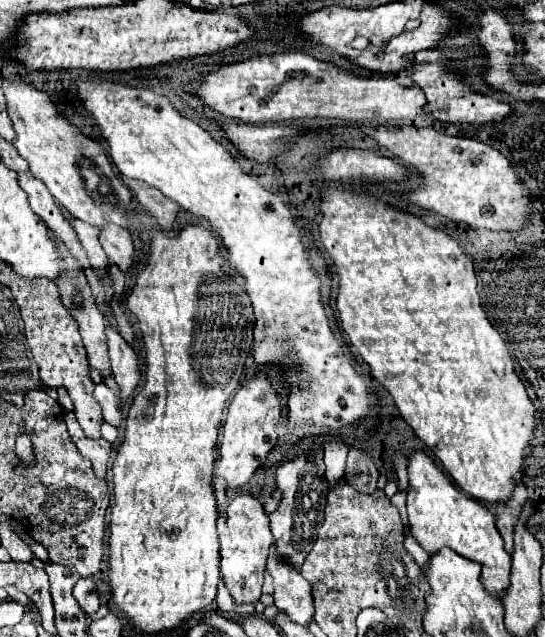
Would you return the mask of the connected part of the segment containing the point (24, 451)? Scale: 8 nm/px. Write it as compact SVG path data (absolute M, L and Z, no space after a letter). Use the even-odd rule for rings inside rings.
M20 435L20 437L18 437L16 451L18 451L18 457L20 457L22 461L26 461L28 465L32 463L34 455L32 455L32 443L30 443L30 435Z

